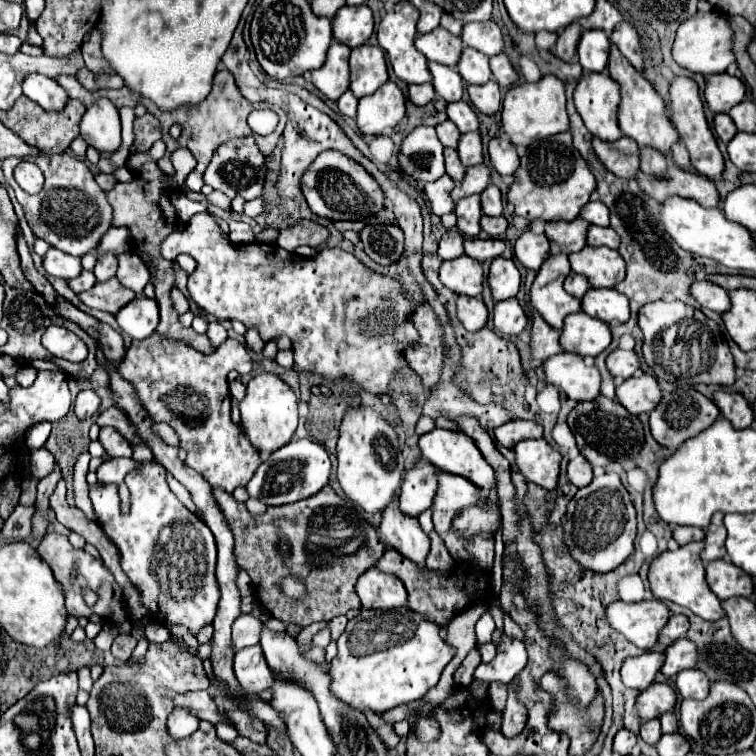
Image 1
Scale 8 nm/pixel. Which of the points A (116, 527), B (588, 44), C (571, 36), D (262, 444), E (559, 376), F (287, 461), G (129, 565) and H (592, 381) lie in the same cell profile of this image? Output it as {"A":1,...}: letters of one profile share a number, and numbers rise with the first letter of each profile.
{"A":1,"B":2,"C":3,"D":4,"E":5,"F":6,"G":1,"H":5}

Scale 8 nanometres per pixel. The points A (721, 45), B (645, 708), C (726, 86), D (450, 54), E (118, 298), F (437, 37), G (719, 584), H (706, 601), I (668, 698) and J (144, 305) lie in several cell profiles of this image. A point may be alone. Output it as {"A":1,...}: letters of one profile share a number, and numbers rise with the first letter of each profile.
{"A":1,"B":2,"C":3,"D":4,"E":5,"F":4,"G":6,"H":7,"I":2,"J":8}

